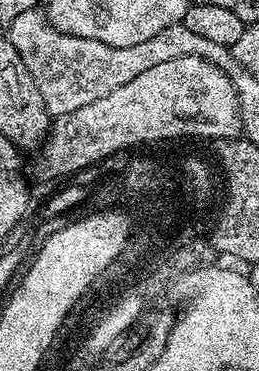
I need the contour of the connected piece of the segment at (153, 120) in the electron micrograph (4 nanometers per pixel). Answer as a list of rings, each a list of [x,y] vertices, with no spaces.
[[[197,54],[174,56],[170,60],[162,60],[162,64],[154,64],[146,72],[138,72],[134,80],[126,80],[126,84],[114,88],[114,92],[106,92],[106,96],[99,100],[85,104],[82,108],[74,108],[74,112],[69,114],[59,115],[51,123],[50,133],[42,143],[44,155],[40,158],[40,166],[48,170],[50,177],[60,178],[63,174],[76,174],[87,166],[95,167],[117,147],[140,139],[157,138],[163,143],[168,138],[180,140],[215,135],[238,138],[241,137],[243,128],[240,119],[240,97],[236,95],[230,76],[226,76],[226,72],[219,70],[213,62],[207,62]]]

